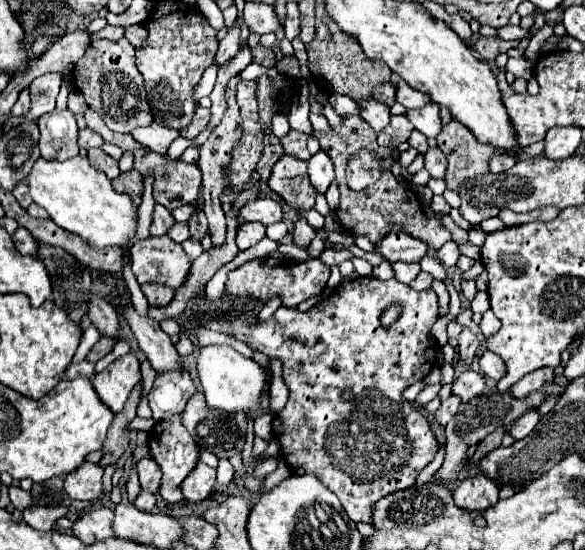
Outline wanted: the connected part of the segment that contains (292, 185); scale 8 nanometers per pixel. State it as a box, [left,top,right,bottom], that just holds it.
[267,154,315,210]

